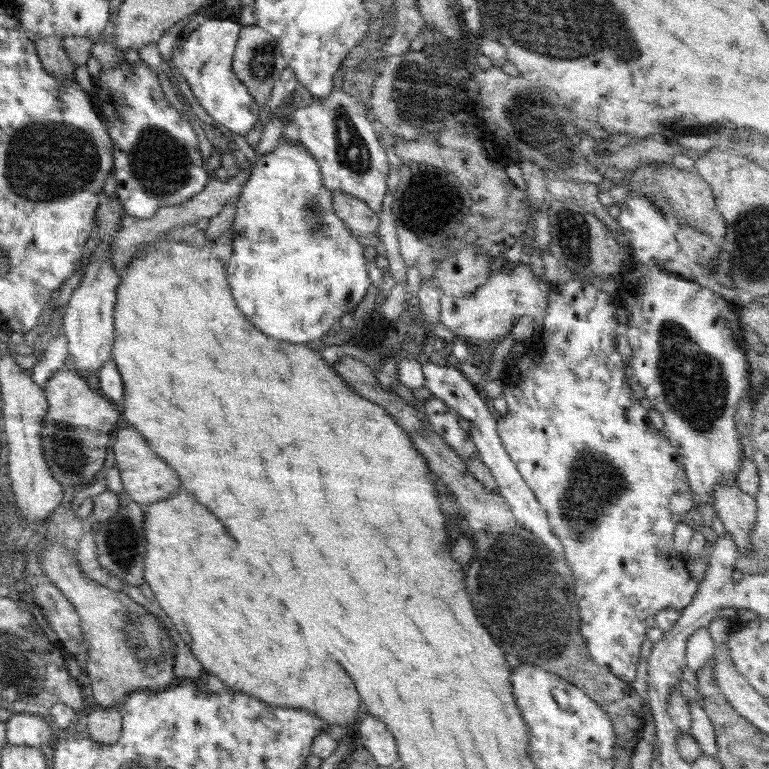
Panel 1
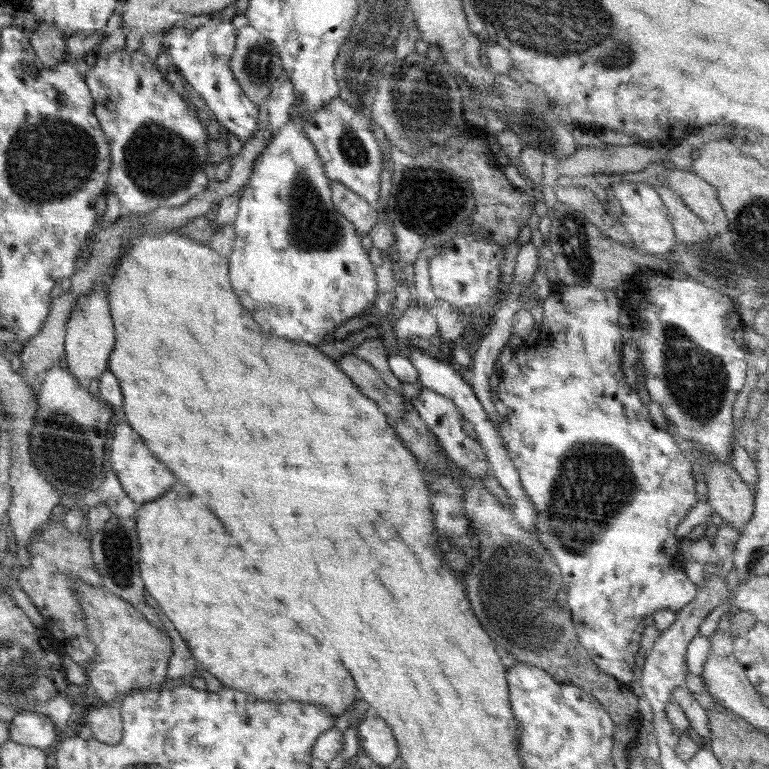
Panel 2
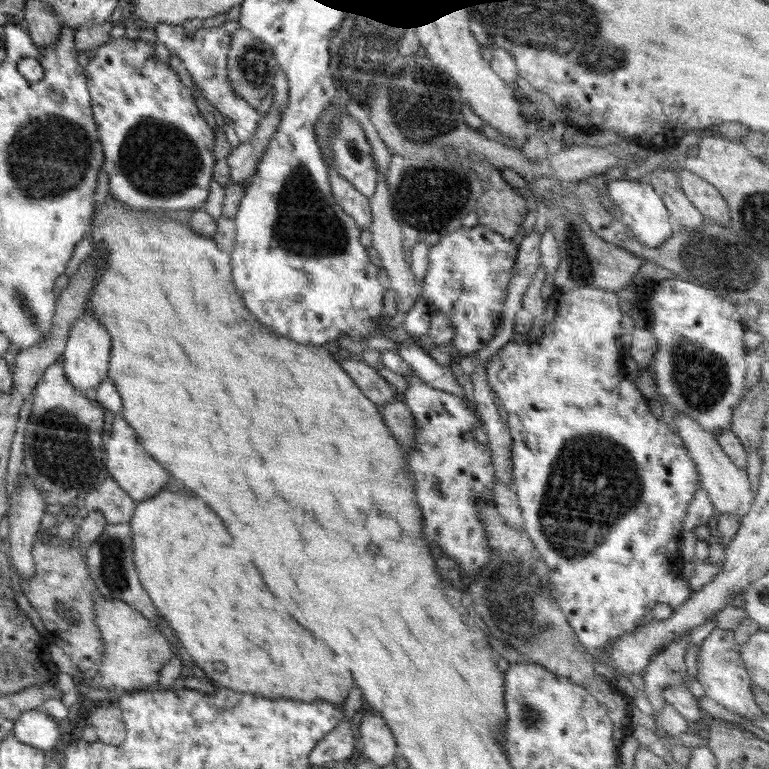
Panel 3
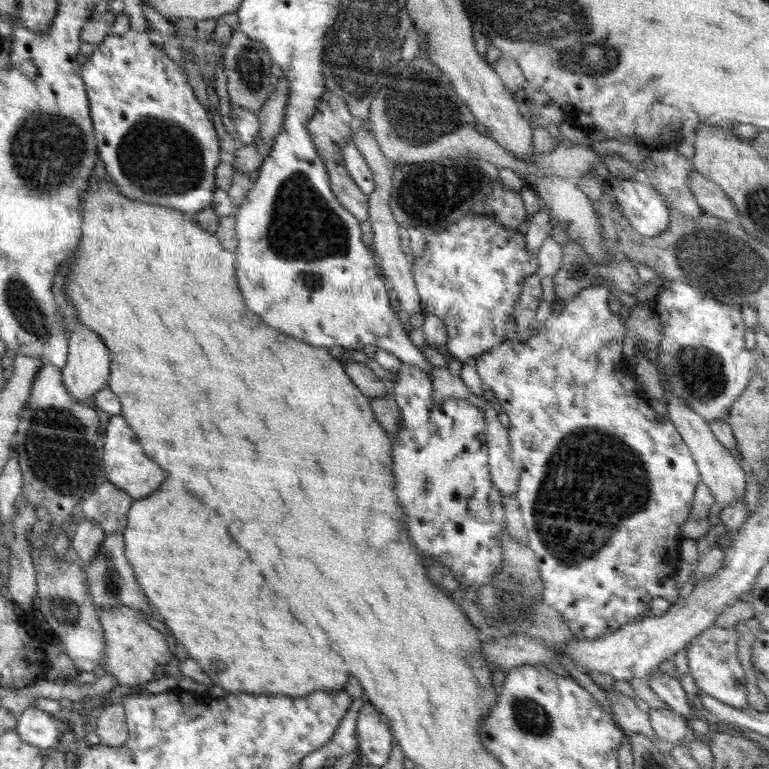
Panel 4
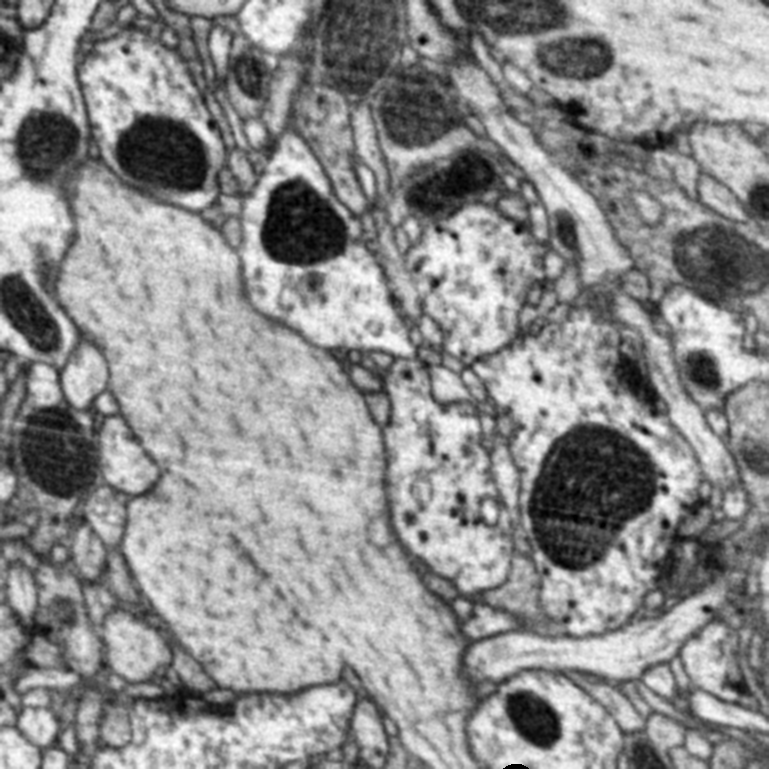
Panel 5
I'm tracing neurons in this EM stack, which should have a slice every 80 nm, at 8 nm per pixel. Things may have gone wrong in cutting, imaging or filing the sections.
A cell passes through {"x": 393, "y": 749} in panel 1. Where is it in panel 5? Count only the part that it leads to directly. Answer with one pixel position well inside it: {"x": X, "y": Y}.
{"x": 367, "y": 726}

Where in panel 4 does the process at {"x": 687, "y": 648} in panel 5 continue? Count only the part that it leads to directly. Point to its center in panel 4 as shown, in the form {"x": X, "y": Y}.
{"x": 713, "y": 660}

